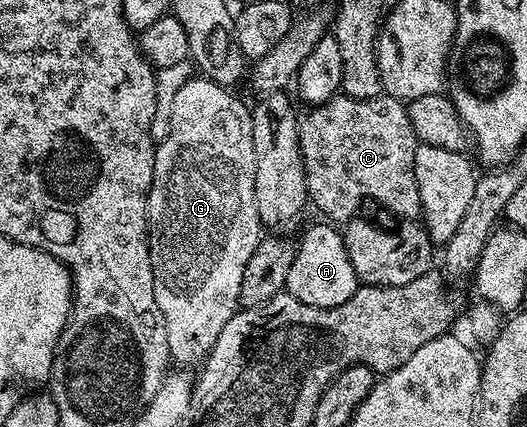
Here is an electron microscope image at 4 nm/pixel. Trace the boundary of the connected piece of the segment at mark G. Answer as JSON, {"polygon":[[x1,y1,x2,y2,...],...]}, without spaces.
{"polygon":[[192,78,185,80,181,86,181,90,177,90,177,94,173,94,173,110,169,118,169,130,165,134,163,140,158,141,155,150,155,161,153,162,153,182,151,183,151,197,147,200,147,245,149,246,149,258,153,266,153,298,157,302,157,310,161,310,161,318,165,318,165,334,169,342,169,350,171,351,171,360,179,364,195,364,206,357,211,351,213,342,217,342,217,334,221,334,221,330,225,326,225,322,229,322,229,318,233,318,239,308,239,295,241,294,241,278,245,274,245,266,249,266,249,258,253,258,253,250,257,250,259,241,264,235,265,229,259,215,257,214,257,206,255,205,255,155,253,154,253,122,251,121,251,108,248,105,243,105,237,97,234,96,234,91,222,88,221,85,215,84,212,80,206,78]]}

